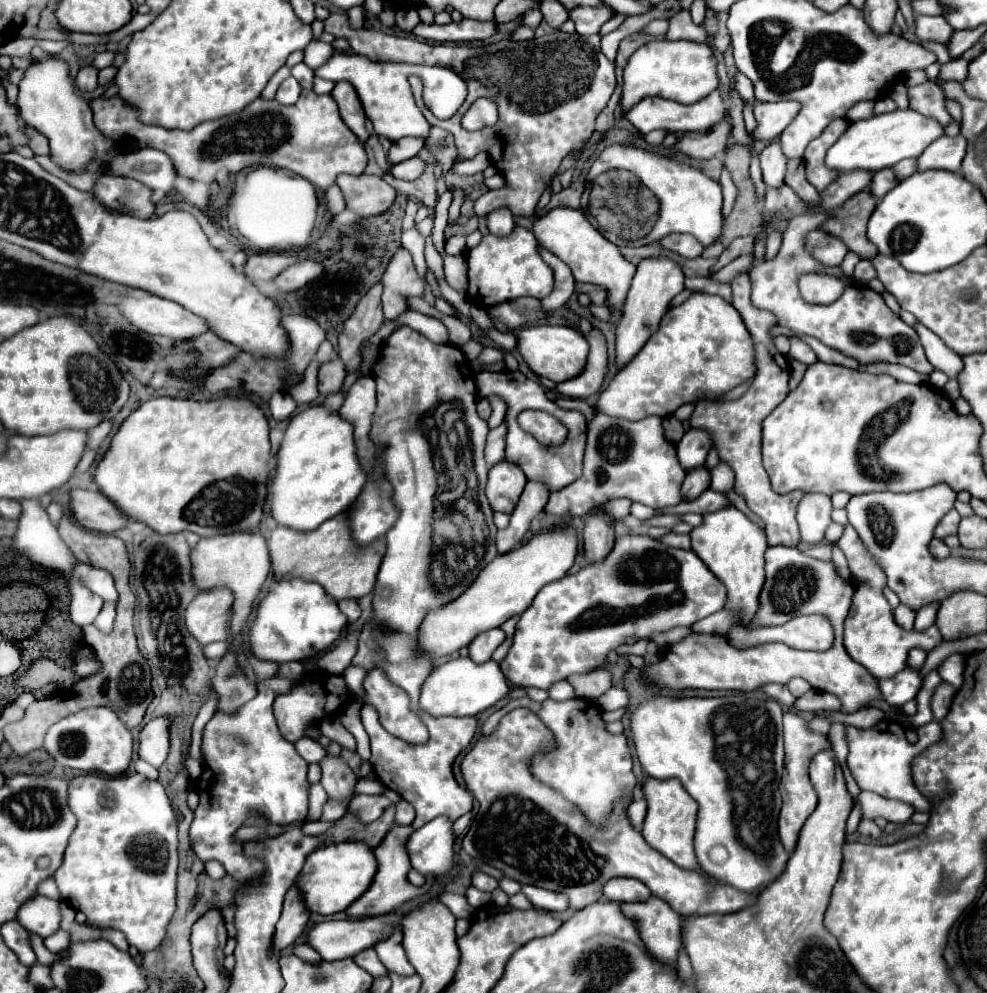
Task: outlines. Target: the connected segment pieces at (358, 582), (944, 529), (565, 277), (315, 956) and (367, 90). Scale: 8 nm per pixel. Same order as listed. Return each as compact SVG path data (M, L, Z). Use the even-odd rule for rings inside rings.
M348 510L330 518L322 526L310 532L298 532L286 526L278 526L272 530L272 536L268 540L272 568L276 580L282 578L306 578L310 582L318 582L326 588L326 592L336 598L352 598L358 600L372 592L376 584L376 574L380 568L380 562L386 552L386 540L378 538L368 546L360 546L352 538L350 522L348 522Z
M950 510L936 526L934 530L934 538L946 538L950 534L956 534L958 530L958 524L960 524L960 514L956 510Z
M540 246L540 254L542 258L548 262L548 266L554 270L554 278L556 278L556 286L552 290L552 294L548 294L542 302L540 302L540 308L544 308L548 312L554 312L558 310L560 306L564 306L568 302L568 298L572 296L574 292L574 276L570 272L570 268L560 260L560 258L554 258L554 254L550 254L548 250L544 250Z
M306 943L295 945L293 953L311 964L318 964L322 961L321 956Z
M334 52L330 56L330 60L318 68L318 76L324 78L324 80L332 80L332 82L338 82L338 80L350 82L356 88L356 92L360 96L360 102L364 106L364 112L366 112L368 120L374 124L376 134L396 142L404 136L424 136L426 138L428 130L430 130L430 124L424 118L424 114L420 112L420 108L416 106L416 100L414 100L410 84L408 84L409 76L416 75L412 72L418 72L418 70L428 70L428 68L424 68L424 65L414 66L414 64L404 64L404 62L374 62L374 60L358 56L354 52Z

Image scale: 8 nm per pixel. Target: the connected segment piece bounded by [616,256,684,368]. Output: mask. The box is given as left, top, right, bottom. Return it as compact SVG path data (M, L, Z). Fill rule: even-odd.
M656 256L656 258L644 258L638 264L638 270L634 274L626 304L624 304L624 314L620 322L616 324L616 362L618 368L622 368L626 362L630 362L640 348L648 342L648 338L658 330L658 324L662 316L668 310L670 300L684 290L684 274L682 268L668 256Z

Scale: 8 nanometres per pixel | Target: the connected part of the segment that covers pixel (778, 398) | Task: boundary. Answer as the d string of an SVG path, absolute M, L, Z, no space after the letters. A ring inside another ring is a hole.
M748 272L736 276L730 282L730 286L732 286L732 304L742 314L744 324L748 326L748 330L754 338L754 344L758 346L758 372L756 372L750 388L738 400L732 400L732 402L700 400L700 402L696 402L694 412L690 416L690 426L704 428L704 430L712 432L714 448L718 450L718 458L722 462L726 462L736 474L734 490L746 500L748 508L764 520L768 544L770 546L776 546L776 544L796 546L800 542L798 522L796 522L796 506L798 506L800 498L804 496L804 492L800 492L800 490L790 492L790 494L774 492L770 488L768 472L762 466L762 454L760 454L762 422L788 394L788 358L776 350L774 338L770 336L770 330L774 326L778 326L778 318L772 312L760 310L752 304L752 300L750 300L752 284L750 284Z

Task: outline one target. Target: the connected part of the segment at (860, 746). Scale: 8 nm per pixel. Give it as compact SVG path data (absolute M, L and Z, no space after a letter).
M884 718L866 730L848 726L848 746L850 746L848 768L854 776L854 780L858 782L860 790L870 790L870 792L880 794L882 798L906 802L906 804L914 806L914 810L918 810L918 812L928 812L930 802L914 786L910 762L914 760L914 756L918 756L922 750L926 750L928 746L932 746L934 742L938 742L942 738L942 728L938 722L930 722L930 724L922 726L920 732L922 734L920 734L918 742L910 744L904 735L904 728L896 720L890 720L890 718Z

